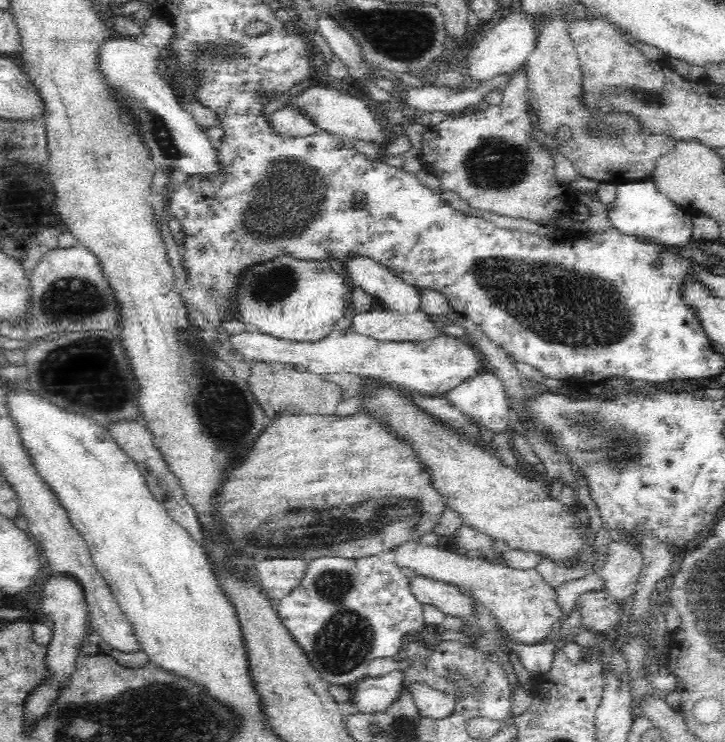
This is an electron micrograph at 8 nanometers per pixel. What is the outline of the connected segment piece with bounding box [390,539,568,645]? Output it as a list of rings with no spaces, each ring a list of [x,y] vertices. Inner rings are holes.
[[[404,540],[392,544],[393,562],[400,568],[416,572],[420,577],[444,582],[461,588],[468,596],[480,601],[484,610],[496,619],[499,631],[513,642],[532,645],[545,639],[552,625],[568,610],[558,604],[557,592],[534,568],[510,568],[485,556],[468,558],[439,545],[428,545],[420,540]]]

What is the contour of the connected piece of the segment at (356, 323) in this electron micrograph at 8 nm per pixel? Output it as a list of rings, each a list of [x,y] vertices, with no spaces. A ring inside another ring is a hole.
[[[375,306],[370,311],[358,313],[352,320],[353,329],[360,334],[394,342],[428,339],[442,334],[435,327],[435,320],[421,310],[401,315]]]

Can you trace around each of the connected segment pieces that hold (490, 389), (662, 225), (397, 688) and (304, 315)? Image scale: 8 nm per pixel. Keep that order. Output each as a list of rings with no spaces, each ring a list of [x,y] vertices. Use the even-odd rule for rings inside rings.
[[[488,369],[478,378],[470,379],[449,390],[443,398],[458,410],[470,424],[498,436],[508,432],[508,406],[505,386]]]
[[[650,180],[621,183],[616,190],[616,200],[606,207],[606,219],[619,234],[633,235],[649,241],[657,241],[668,247],[687,247],[692,245],[692,217],[676,206],[664,194],[661,194],[656,184]]]
[[[392,670],[382,678],[365,678],[354,692],[355,703],[360,711],[385,711],[401,695],[405,686],[406,670]]]
[[[280,257],[248,269],[247,274],[243,278],[244,288],[240,290],[240,320],[278,338],[324,338],[346,314],[348,300],[352,298],[347,278],[324,261],[304,262],[292,257]]]

